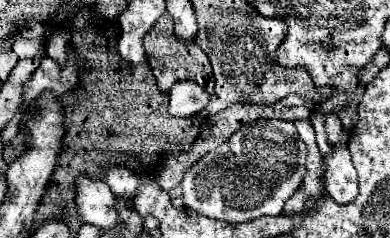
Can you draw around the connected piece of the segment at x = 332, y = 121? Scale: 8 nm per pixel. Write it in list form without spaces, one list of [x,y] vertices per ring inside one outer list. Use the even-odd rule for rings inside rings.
[[[326,115],[326,131],[328,131],[328,137],[332,137],[330,141],[332,143],[338,143],[340,141],[340,133],[342,133],[342,123],[336,115]]]

